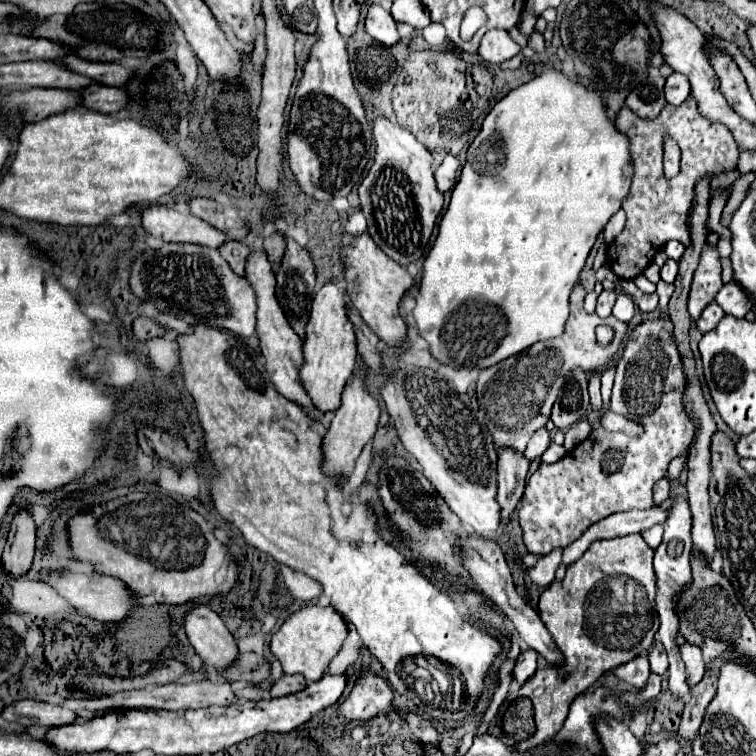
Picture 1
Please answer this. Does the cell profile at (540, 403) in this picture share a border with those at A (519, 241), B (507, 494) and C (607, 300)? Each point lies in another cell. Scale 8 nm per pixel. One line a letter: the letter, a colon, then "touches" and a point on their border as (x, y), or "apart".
A: touches (540, 340)
B: touches (511, 447)
C: touches (602, 317)

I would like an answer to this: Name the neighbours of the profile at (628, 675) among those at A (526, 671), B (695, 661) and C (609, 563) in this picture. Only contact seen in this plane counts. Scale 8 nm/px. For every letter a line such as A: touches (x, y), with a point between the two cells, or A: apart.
A: apart
B: apart
C: touches (626, 662)

